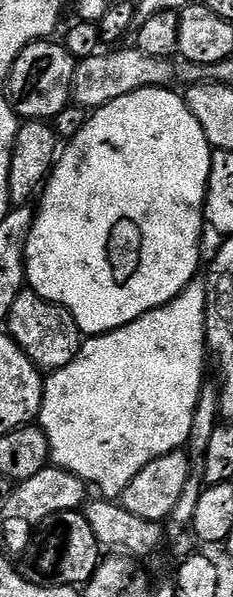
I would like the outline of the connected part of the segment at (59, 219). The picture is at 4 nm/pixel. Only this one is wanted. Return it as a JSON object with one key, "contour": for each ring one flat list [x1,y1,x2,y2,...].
{"contour":[[148,86,148,87,147,87,147,88,143,88,143,89,142,89,142,90,136,90,136,91,135,91,135,92,131,92,131,93,130,93,130,94,128,94,128,95,127,95,127,96,119,96,119,100,111,100,111,104,107,104,107,105,106,105,106,106,100,106,100,108,99,108,99,109,97,109,97,110,95,110,95,111,92,111,92,113,90,113,90,116,89,116,89,119,87,119,87,120,86,120,86,123,85,123,85,124,83,124,83,128,82,128,82,130,81,130,81,131,79,131,79,133,78,133,78,134,77,134,77,135,75,135,75,136,74,136,74,137,73,137,73,138,71,138,71,139,68,139,68,142,67,142,67,145,66,145,66,146,69,146,69,147,67,147,67,148,66,148,66,150,65,150,65,147,64,147,64,149,62,149,62,150,61,150,61,151,60,151,60,154,59,154,59,157,58,157,58,158,57,158,57,159,56,159,56,162,55,162,55,165,54,165,54,167,53,167,53,169,52,169,52,171,51,171,51,173,50,173,50,175,49,175,49,177,48,177,48,179,47,179,47,181,46,181,46,182,45,182,45,183,44,183,44,186,43,186,43,189,42,189,42,190,41,190,41,191,40,191,40,194,39,194,39,199,40,199,40,198,41,198,41,203,39,203,39,204,38,204,38,203,36,203,36,206,35,206,35,213,34,213,34,216,33,216,33,227,32,227,32,228,31,228,31,232,30,232,30,233,29,233,29,235,28,235,28,236,27,236,27,244,26,244,26,245,25,245,25,276,26,276,26,279,27,279,27,286,28,286,28,289,31,289,31,290,33,290,33,291,35,291,35,293,37,293,37,294,38,294,38,295,39,295,39,296,43,296,43,297,44,297,44,298,46,298,46,299,47,299,47,301,49,301,49,302,54,302,54,303,55,303,55,305,56,305,56,306,62,306,62,308,63,308,63,309,64,309,64,310,66,310,66,311,67,311,67,312,71,312,71,316,72,316,72,317,73,317,73,319,74,319,74,320,75,320,75,324,76,324,76,325,77,325,77,327,78,327,78,328,80,328,80,330,81,330,81,333,82,333,82,335,85,335,85,336,96,336,96,335,98,335,98,334,109,334,109,333,110,333,110,332,111,332,111,331,113,331,113,330,118,330,118,329,119,329,119,328,120,328,120,326,126,326,126,325,127,325,127,324,131,324,131,323,132,323,132,322,133,322,133,321,134,321,134,320,135,320,135,319,136,319,136,318,138,318,138,317,139,317,139,316,143,316,143,315,144,315,144,314,146,314,146,313,147,313,147,312,151,312,151,311,152,311,152,310,154,310,154,309,155,309,155,308,159,308,159,307,160,307,160,306,162,306,162,305,163,305,163,304,167,304,167,303,168,303,168,302,169,302,169,301,170,301,170,300,172,300,172,299,173,299,173,298,174,298,174,297,175,297,175,296,179,296,179,295,180,295,180,294,181,294,181,293,182,293,182,292,183,292,183,291,185,291,185,290,186,290,186,288,187,288,187,287,189,287,189,283,190,283,190,282,192,282,192,281,194,281,194,279,196,279,196,278,197,278,197,277,198,277,198,275,197,275,197,269,199,269,199,268,200,268,200,266,201,266,201,230,202,230,202,231,204,231,204,230,205,230,205,229,206,229,206,224,205,224,205,189,206,189,206,188,207,188,207,180,208,180,208,179,209,179,209,177,210,177,210,176,211,176,211,156,212,156,212,155,213,155,213,152,214,152,214,149,213,149,213,147,212,147,212,146,210,146,210,144,209,144,209,141,208,141,208,140,207,140,207,136,206,136,206,135,205,135,205,133,204,133,204,132,203,132,203,128,199,128,199,120,195,120,195,116,194,116,194,115,193,115,193,113,192,113,192,112,191,112,191,108,190,108,190,107,189,107,189,106,188,106,188,104,187,104,187,103,186,103,186,102,185,102,185,100,184,100,184,97,182,97,182,95,181,95,181,94,180,94,180,93,178,93,178,94,176,94,176,92,175,92,175,91,173,91,173,90,169,90,169,89,173,89,173,88,166,88,166,87,165,87,165,86]]}

